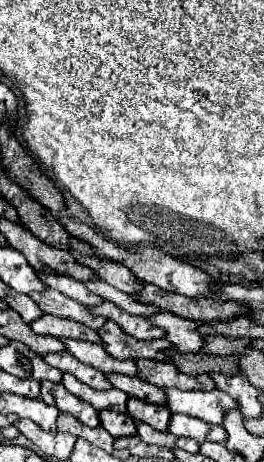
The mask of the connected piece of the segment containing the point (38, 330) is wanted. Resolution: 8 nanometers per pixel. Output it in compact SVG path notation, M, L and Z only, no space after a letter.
M43 314L41 318L37 318L31 324L31 330L35 334L49 334L55 338L77 338L77 340L89 340L89 342L101 344L101 338L97 336L95 330L91 330L75 320L65 320L65 318L57 318L57 316L49 316L49 314Z

